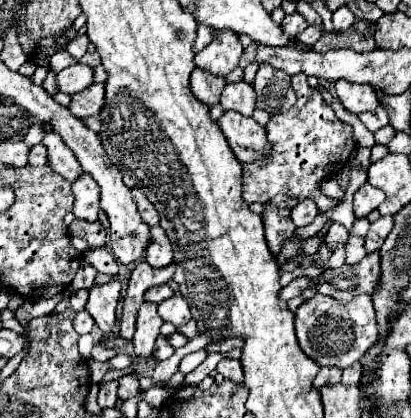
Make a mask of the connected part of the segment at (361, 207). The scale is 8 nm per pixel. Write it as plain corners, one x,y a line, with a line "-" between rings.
365,183
357,193
355,193
355,199
353,199
353,209
355,209
355,215
357,217
367,217
371,211
375,211
381,203
383,203
385,195
383,191
375,189
373,185

